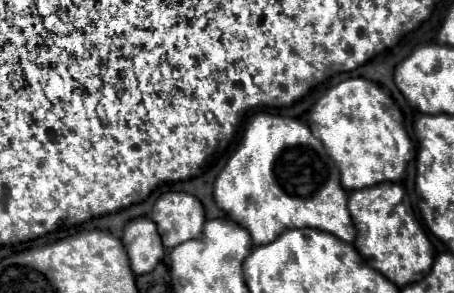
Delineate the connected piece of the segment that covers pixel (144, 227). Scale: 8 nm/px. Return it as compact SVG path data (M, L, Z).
M134 218L124 226L122 244L130 258L130 268L134 274L146 274L156 268L164 256L162 240L156 224L148 218Z

